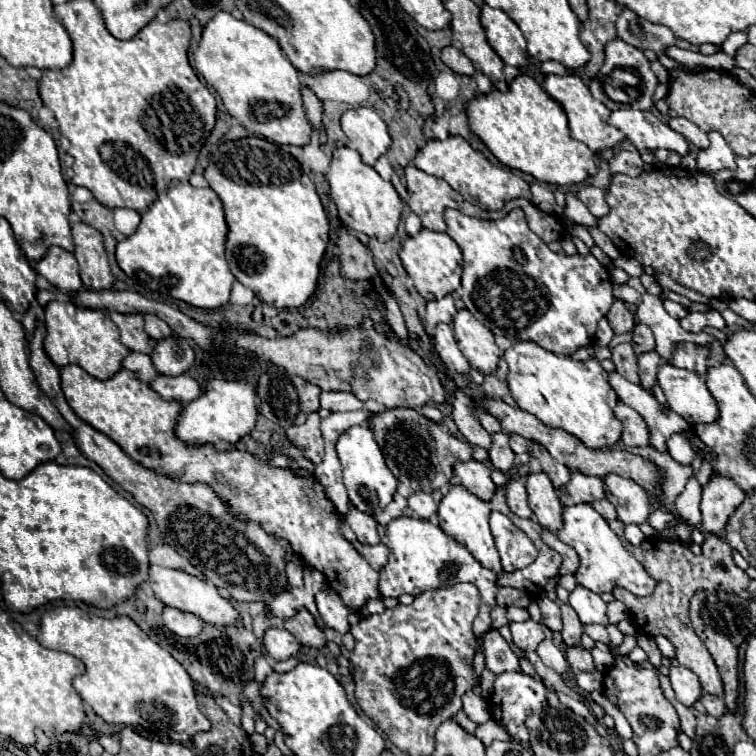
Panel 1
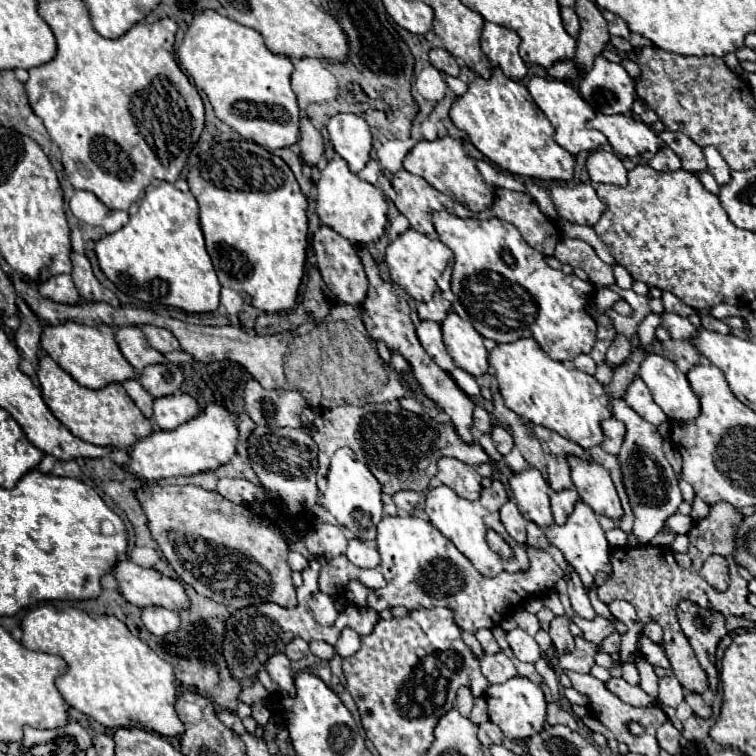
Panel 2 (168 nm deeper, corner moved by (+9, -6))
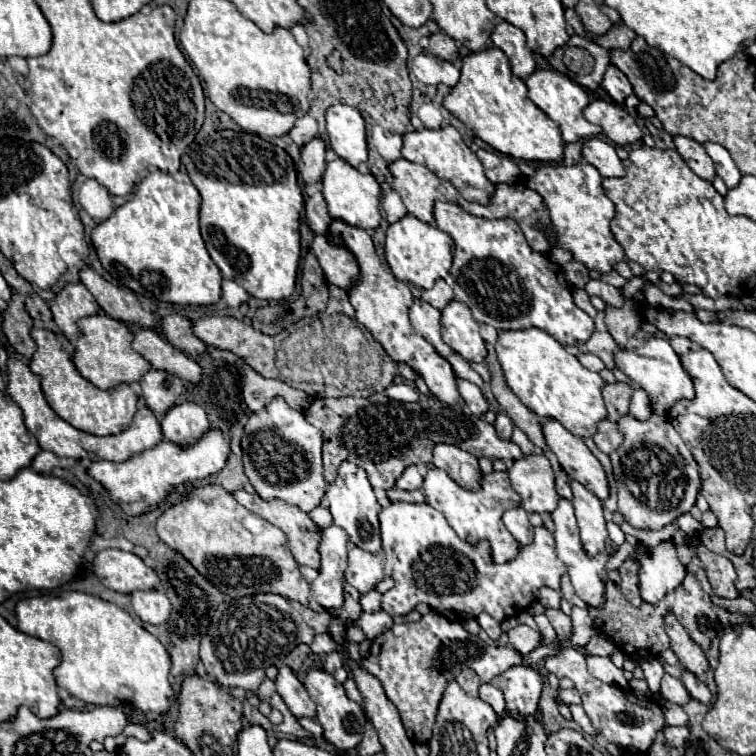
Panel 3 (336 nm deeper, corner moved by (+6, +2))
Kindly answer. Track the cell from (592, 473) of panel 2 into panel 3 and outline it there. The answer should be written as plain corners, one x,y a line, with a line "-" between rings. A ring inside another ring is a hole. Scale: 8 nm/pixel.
548,418
540,424
546,446
556,454
560,466
566,474
594,492
600,500
608,498
608,480
606,474
596,460
596,456
586,448
584,440
570,434
558,420

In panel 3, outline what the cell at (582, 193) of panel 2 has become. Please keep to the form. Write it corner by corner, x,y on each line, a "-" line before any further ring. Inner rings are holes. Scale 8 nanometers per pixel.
584,160
572,166
546,164
540,166
530,178
524,180
522,176
518,182
526,184
542,196
554,230
554,234
546,234
552,246
568,250
572,254
572,260
582,262
588,270
596,270
598,274
612,272
612,268
626,258
624,248
614,240
614,234
610,230
610,222
614,218
614,204
604,194
602,176
592,164

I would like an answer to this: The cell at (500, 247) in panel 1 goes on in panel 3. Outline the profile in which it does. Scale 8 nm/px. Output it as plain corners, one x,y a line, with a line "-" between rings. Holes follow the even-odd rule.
450,202
434,204
434,218
438,228
450,234
454,240
454,260
452,260
450,276
456,282
458,298
466,298
464,304
472,310
478,322
490,324
496,330
540,328
546,330
552,338
556,338
564,346
578,346
590,338
590,334
594,332
594,320
574,304
572,290
564,280
562,268
556,266
554,270
554,264
548,260
548,256
534,252
514,220
478,218
462,210
458,204
450,204

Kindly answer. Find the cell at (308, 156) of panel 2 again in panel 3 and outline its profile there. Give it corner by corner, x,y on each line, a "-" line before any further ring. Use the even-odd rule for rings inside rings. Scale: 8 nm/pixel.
320,138
310,140
306,146
302,146
302,170
300,176
304,180
304,184
316,184
320,182
324,168
326,168
326,160
324,160
324,142

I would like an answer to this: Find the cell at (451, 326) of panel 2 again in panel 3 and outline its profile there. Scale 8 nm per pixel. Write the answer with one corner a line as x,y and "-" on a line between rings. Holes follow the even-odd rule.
452,300
442,310
442,338
444,342
458,352
468,362
484,362
486,360
486,346
480,336
478,322
472,318
470,308
466,304

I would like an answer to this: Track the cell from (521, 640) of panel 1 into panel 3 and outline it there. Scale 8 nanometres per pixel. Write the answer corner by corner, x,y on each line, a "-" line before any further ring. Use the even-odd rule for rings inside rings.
518,624
516,628
512,628
512,630
508,632
508,640
510,640
510,644
512,644
518,652
522,652
522,654
526,656
526,654
530,654
530,652
538,646
538,642
540,642
540,632
538,632
538,630
532,630
532,628
524,626
524,624

